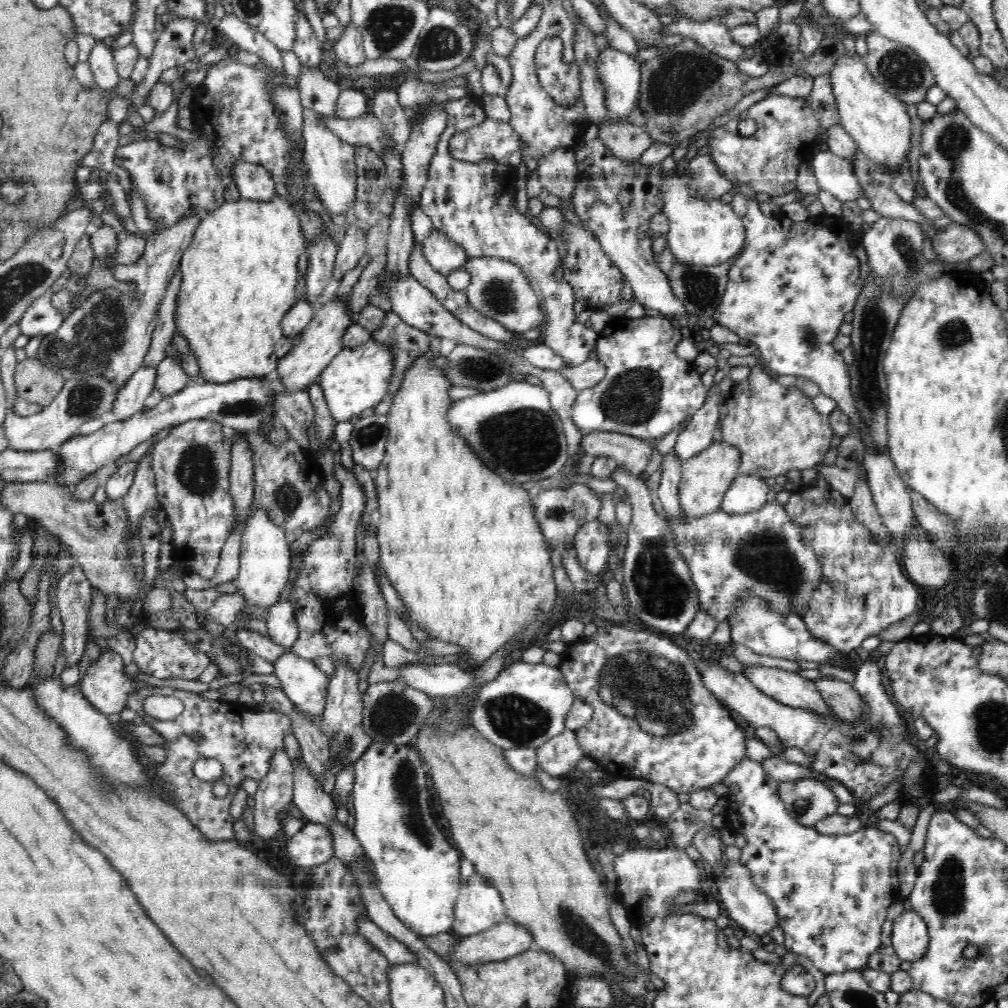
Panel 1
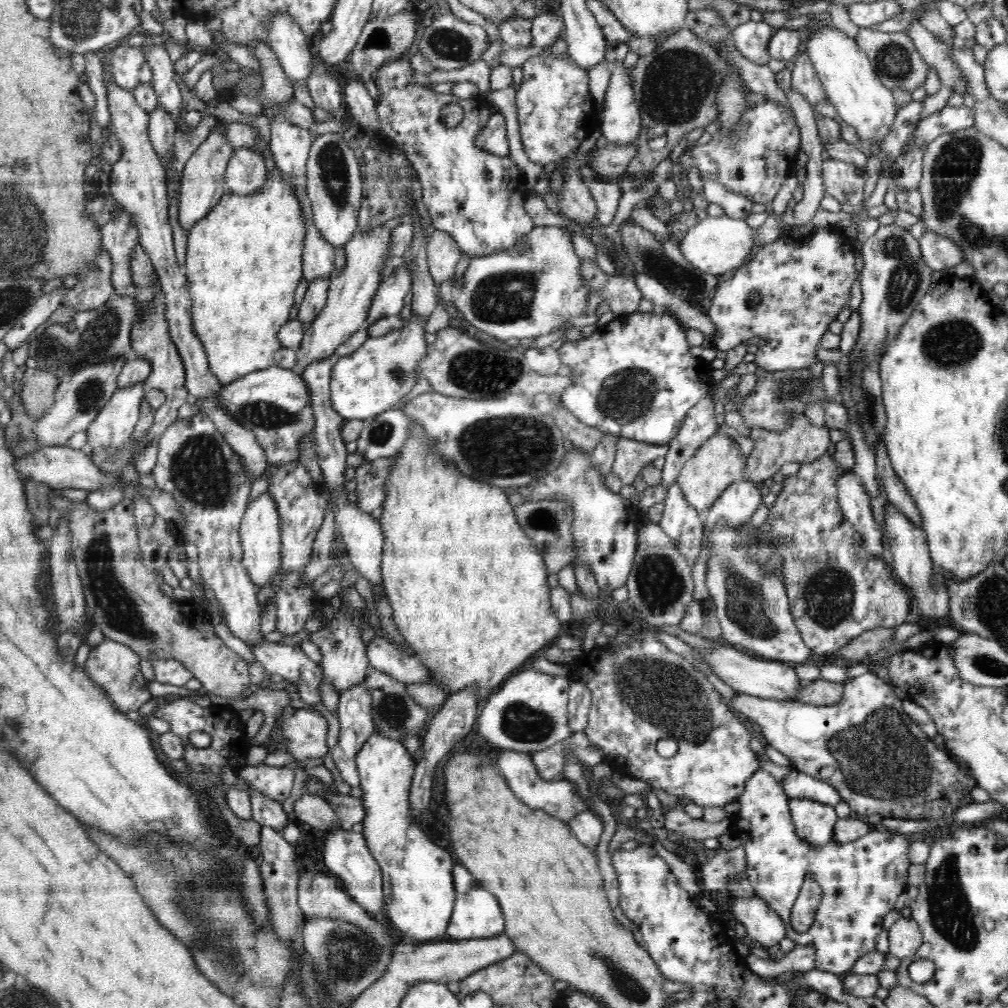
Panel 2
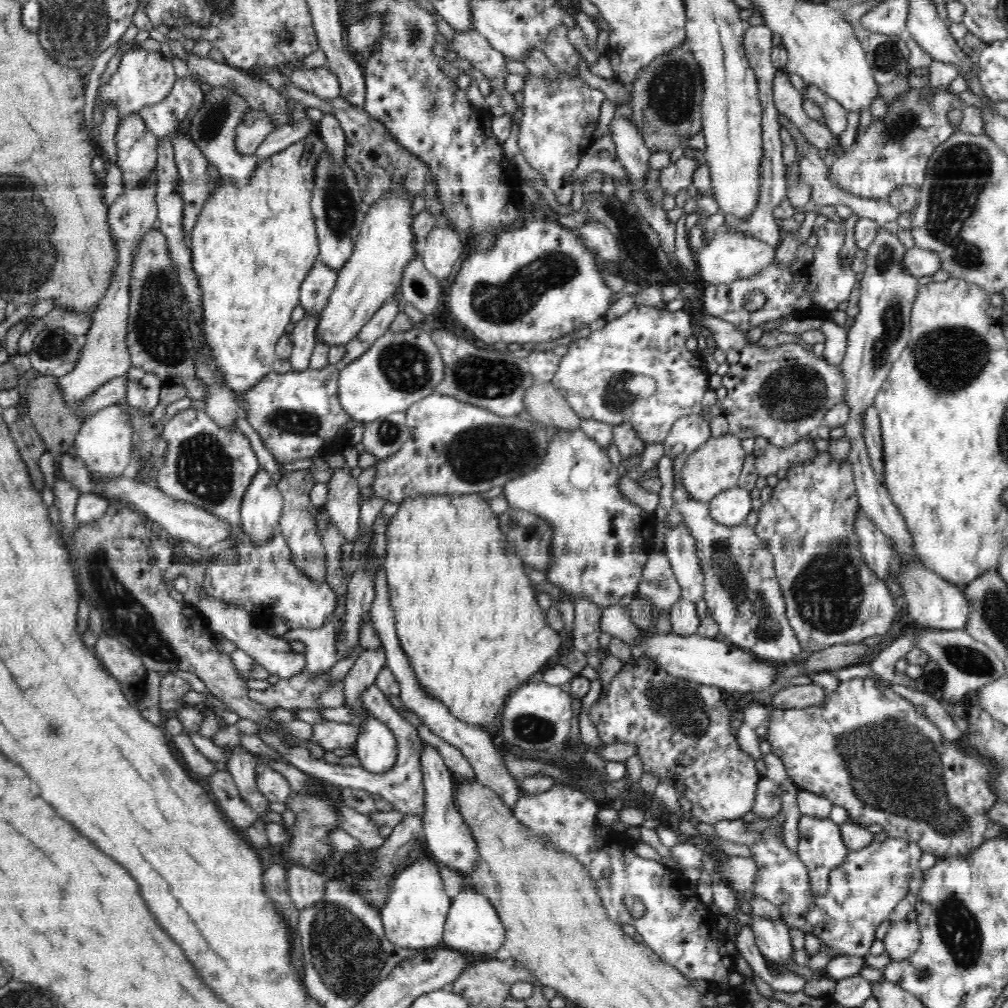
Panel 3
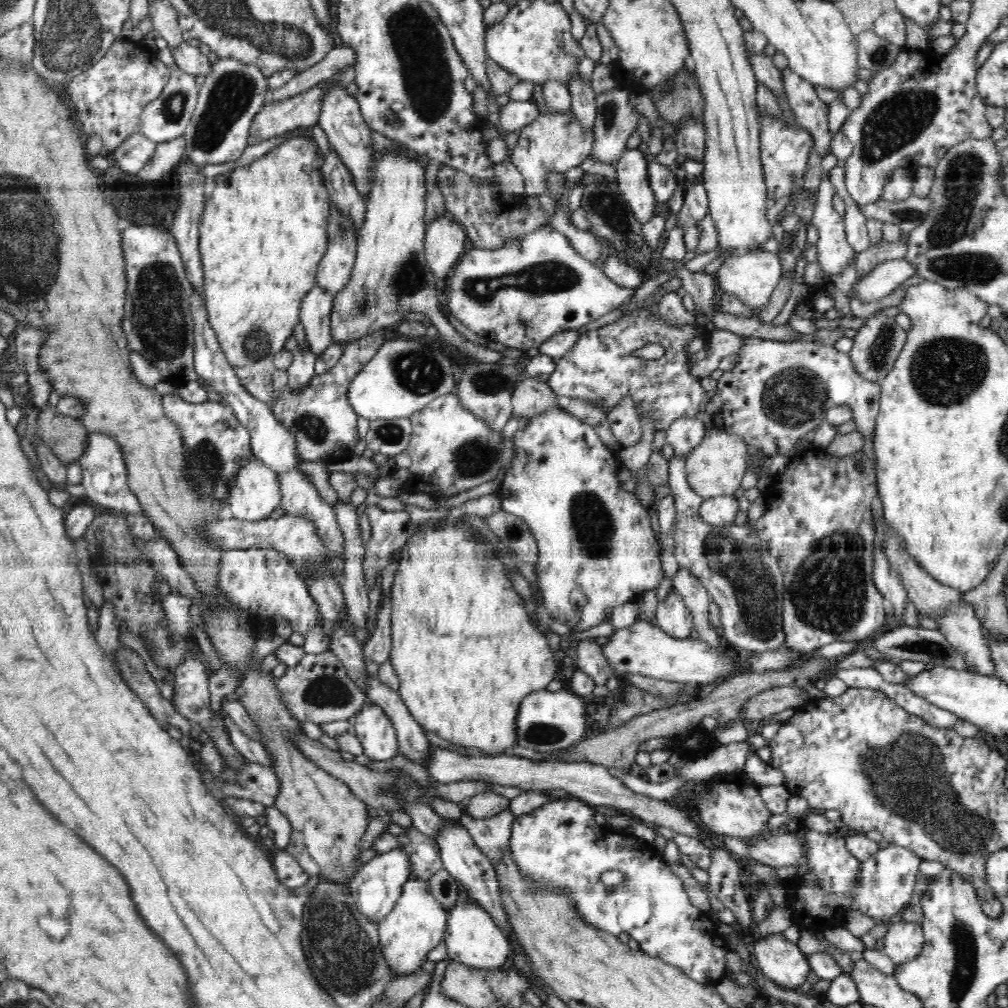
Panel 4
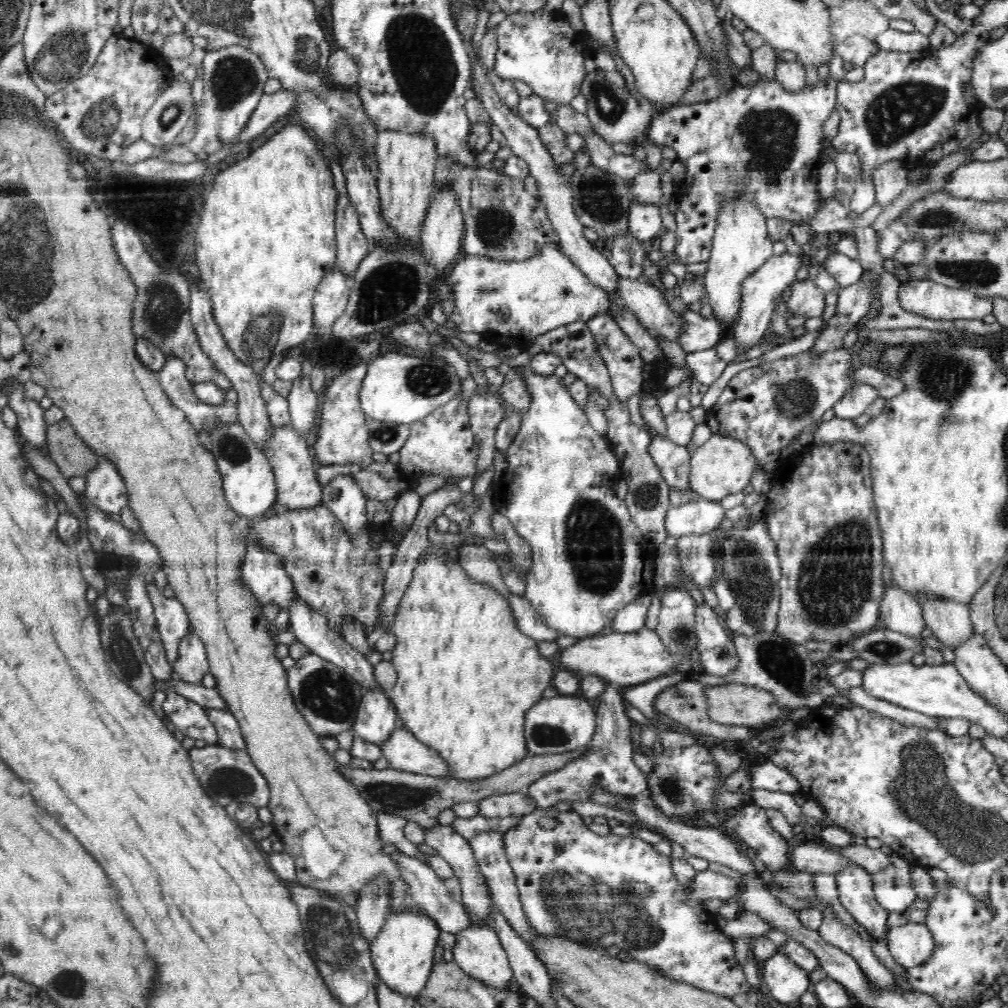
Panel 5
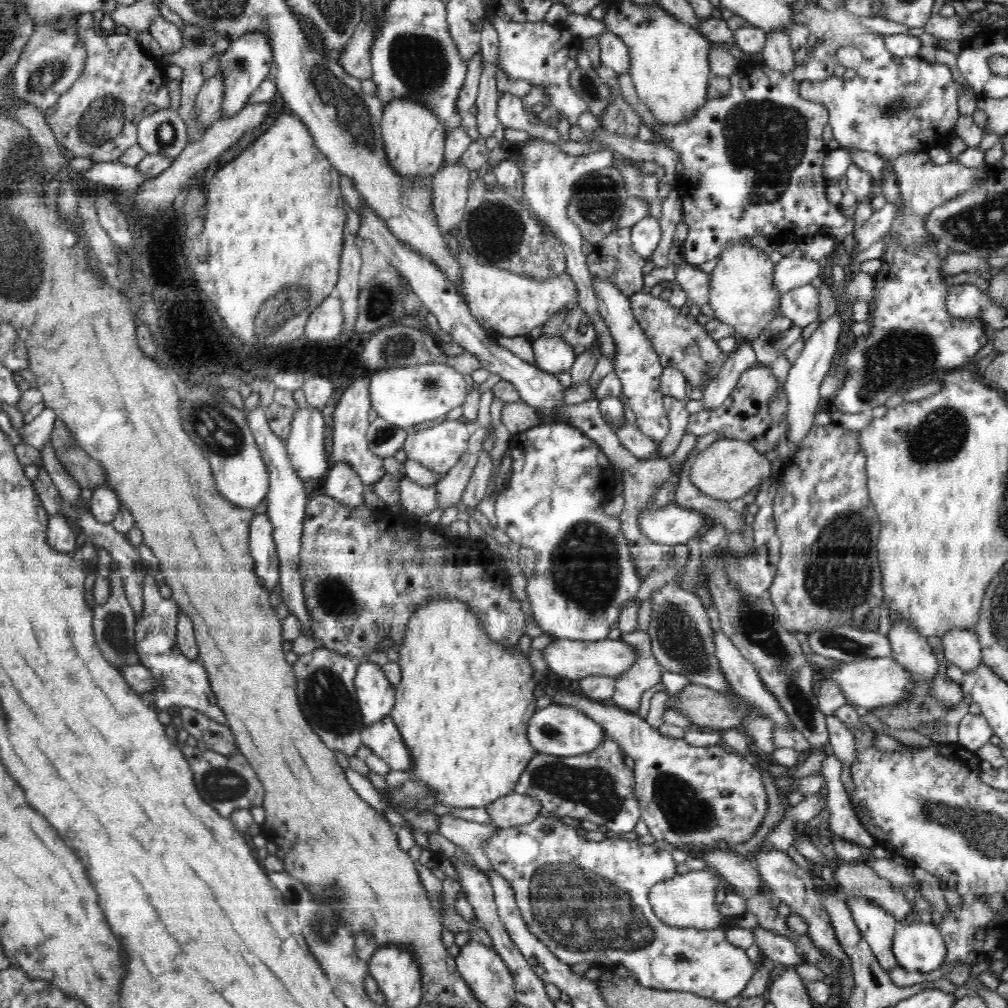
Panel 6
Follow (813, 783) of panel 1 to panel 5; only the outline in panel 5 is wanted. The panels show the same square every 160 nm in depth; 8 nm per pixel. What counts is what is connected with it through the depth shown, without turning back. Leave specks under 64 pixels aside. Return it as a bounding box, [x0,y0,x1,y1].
[834,862,890,942]

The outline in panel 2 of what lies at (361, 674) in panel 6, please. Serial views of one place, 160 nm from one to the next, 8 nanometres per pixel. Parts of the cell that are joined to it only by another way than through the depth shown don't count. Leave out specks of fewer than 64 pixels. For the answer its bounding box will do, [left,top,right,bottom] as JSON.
[356,731,458,942]

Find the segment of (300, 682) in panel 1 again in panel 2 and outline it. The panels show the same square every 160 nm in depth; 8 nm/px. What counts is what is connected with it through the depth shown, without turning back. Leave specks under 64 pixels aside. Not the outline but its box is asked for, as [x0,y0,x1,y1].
[248,639,323,705]

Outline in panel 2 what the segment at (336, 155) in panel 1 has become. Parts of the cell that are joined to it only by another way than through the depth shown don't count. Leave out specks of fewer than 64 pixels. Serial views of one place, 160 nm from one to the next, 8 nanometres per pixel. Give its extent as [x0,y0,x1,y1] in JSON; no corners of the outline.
[306,133,362,248]

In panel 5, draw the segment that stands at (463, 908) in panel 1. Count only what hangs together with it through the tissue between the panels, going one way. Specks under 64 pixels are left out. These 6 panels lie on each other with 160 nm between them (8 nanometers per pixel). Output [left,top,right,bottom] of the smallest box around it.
[452,920,513,992]

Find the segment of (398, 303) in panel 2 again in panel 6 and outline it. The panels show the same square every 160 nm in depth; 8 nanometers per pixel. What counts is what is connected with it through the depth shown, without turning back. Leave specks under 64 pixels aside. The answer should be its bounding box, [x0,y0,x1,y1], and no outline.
[330,374,387,489]

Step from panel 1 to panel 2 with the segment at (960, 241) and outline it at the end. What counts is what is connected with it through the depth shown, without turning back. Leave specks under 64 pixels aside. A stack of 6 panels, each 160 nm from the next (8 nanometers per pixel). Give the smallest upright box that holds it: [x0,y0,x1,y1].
[919,231,963,272]

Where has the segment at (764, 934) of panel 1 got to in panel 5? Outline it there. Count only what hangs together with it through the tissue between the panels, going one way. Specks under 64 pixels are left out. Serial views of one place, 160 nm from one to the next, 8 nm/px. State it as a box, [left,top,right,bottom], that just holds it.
[760,950,811,1004]

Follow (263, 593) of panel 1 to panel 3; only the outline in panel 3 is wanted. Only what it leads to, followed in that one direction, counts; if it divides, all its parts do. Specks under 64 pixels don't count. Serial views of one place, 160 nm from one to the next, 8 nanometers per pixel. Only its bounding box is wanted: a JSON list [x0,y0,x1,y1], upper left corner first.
[241,469,283,544]

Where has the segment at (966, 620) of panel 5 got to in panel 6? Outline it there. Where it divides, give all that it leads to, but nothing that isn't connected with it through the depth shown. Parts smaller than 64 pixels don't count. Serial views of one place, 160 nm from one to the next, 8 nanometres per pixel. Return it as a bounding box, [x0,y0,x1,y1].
[937,628,981,674]

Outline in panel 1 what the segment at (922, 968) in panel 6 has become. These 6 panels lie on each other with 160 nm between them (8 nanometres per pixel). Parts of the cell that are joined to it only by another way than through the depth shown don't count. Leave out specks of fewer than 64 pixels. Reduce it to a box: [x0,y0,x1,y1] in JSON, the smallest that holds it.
[891,911,929,961]

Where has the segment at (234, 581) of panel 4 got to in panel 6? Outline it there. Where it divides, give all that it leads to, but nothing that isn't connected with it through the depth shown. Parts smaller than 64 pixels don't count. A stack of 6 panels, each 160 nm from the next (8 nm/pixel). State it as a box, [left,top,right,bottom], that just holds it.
[249,513,279,591]

